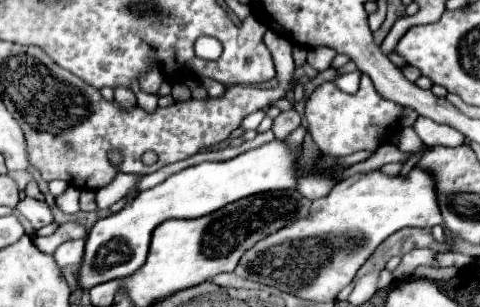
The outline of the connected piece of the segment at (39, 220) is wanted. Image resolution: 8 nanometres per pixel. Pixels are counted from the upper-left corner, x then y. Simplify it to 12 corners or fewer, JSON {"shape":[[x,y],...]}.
{"shape":[[32,197],[20,199],[16,211],[34,229],[52,223],[52,211],[46,201]]}

